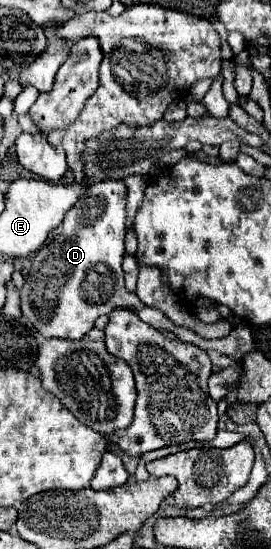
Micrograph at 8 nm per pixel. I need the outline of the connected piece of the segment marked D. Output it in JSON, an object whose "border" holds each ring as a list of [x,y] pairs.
{"border":[[[99,181],[89,185],[67,211],[55,237],[35,253],[31,271],[19,289],[21,313],[27,325],[45,339],[57,337],[79,341],[95,327],[97,317],[109,315],[115,309],[127,309],[159,331],[171,331],[181,341],[193,343],[205,351],[215,349],[235,361],[241,361],[255,349],[251,329],[247,325],[239,323],[225,339],[203,339],[195,331],[175,325],[161,311],[143,305],[133,293],[127,293],[121,269],[125,255],[125,199],[127,187],[123,181]]]}

